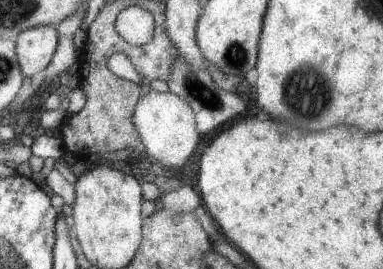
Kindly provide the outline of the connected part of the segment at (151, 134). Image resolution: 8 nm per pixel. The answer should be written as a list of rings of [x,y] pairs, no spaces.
[[[149,90],[147,94],[139,96],[133,107],[131,123],[135,125],[139,144],[145,149],[145,153],[159,161],[165,169],[181,168],[199,141],[191,107],[169,90],[166,92]]]

